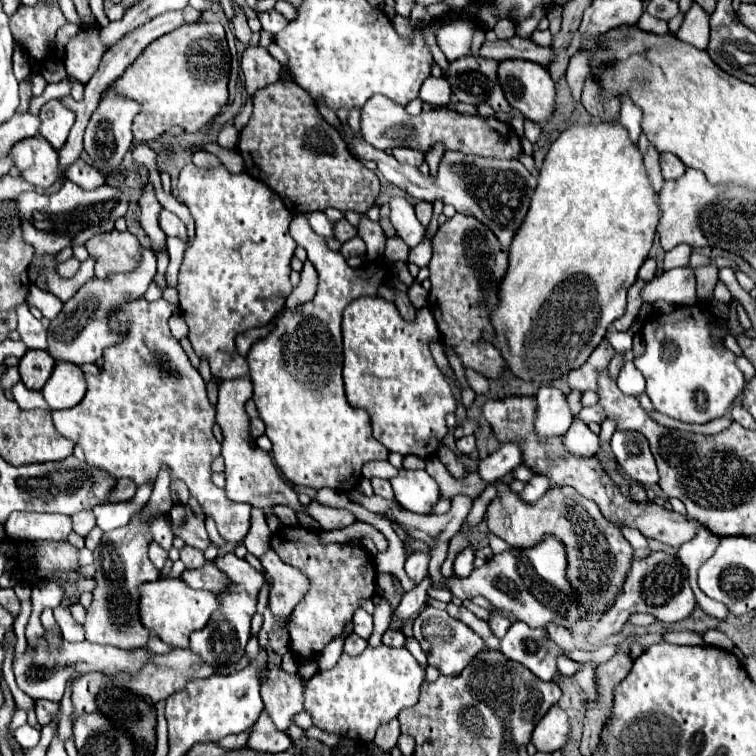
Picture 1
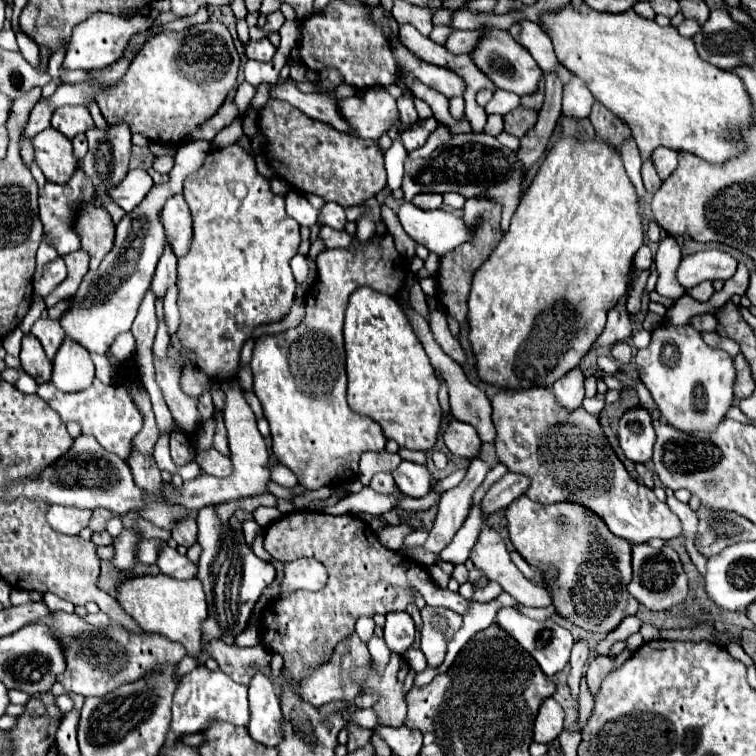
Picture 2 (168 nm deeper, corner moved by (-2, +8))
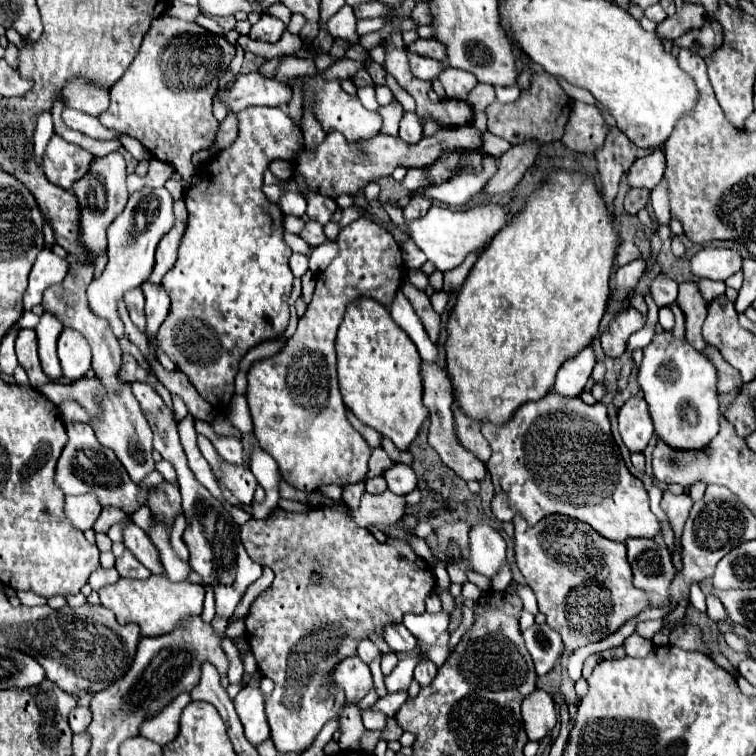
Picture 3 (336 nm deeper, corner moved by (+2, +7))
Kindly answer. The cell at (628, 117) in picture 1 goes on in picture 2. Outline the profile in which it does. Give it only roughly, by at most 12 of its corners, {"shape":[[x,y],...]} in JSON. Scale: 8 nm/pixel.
{"shape":[[633,136],[623,144],[621,156],[639,196],[645,196],[641,180],[641,152]]}

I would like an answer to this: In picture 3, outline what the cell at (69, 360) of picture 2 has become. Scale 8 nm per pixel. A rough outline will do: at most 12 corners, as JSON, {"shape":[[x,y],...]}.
{"shape":[[79,331],[59,335],[67,379],[81,379],[91,367],[91,349]]}

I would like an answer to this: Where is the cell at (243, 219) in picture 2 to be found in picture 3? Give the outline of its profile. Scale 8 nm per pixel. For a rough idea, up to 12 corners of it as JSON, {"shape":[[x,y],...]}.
{"shape":[[279,107],[185,193],[157,349],[215,413],[243,355],[289,325],[271,161],[303,135]]}

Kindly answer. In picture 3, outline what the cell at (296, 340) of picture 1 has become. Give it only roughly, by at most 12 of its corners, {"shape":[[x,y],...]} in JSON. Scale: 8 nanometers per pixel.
{"shape":[[365,217],[285,349],[253,363],[261,449],[307,493],[367,479],[335,335],[351,301],[391,307],[393,235]]}

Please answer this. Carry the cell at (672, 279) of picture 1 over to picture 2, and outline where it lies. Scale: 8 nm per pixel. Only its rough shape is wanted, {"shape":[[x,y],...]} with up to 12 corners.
{"shape":[[721,250],[685,256],[677,282],[691,290],[703,280],[729,280],[737,260]]}

